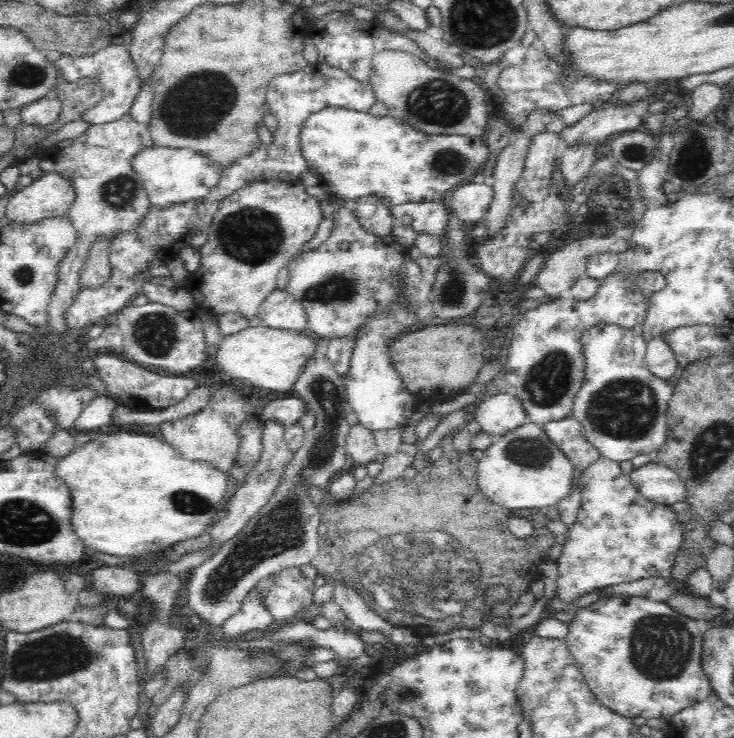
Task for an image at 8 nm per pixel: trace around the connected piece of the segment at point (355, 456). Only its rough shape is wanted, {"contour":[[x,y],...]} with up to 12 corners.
{"contour":[[361,424],[345,438],[347,466],[351,470],[376,461],[374,435]]}

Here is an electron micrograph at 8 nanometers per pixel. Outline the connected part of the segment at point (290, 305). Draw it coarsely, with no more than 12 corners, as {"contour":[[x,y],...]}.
{"contour":[[286,289],[259,307],[261,324],[300,332],[305,309]]}

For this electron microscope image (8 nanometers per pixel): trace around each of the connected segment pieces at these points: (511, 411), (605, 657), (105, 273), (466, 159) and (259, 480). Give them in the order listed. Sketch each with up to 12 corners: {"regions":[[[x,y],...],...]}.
{"regions":[[[509,392],[484,399],[475,411],[493,438],[522,426],[528,416]],[[599,598],[564,643],[600,703],[672,719],[704,701],[704,626]],[[98,240],[80,270],[80,289],[103,288],[111,276],[112,241]],[[336,107],[308,116],[308,170],[348,200],[443,203],[483,137]],[[265,420],[260,462],[231,493],[212,542],[234,538],[271,498],[293,456]]]}

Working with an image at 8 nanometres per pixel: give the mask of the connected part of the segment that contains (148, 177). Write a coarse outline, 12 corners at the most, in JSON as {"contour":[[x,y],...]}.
{"contour":[[153,144],[131,162],[151,208],[201,201],[221,167]]}

